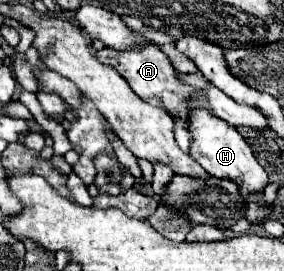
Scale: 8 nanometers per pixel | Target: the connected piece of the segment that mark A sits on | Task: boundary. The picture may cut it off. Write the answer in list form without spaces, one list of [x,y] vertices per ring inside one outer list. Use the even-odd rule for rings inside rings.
[[[148,45],[142,51],[102,49],[102,51],[96,51],[94,55],[98,57],[100,63],[114,67],[128,81],[128,85],[134,89],[134,93],[140,99],[144,99],[144,101],[160,107],[160,109],[166,109],[172,117],[182,119],[184,125],[188,127],[188,113],[192,113],[192,105],[188,105],[188,99],[192,99],[196,95],[196,89],[180,81],[178,73],[172,71],[174,67],[172,67],[170,59],[160,51],[160,47]]]

